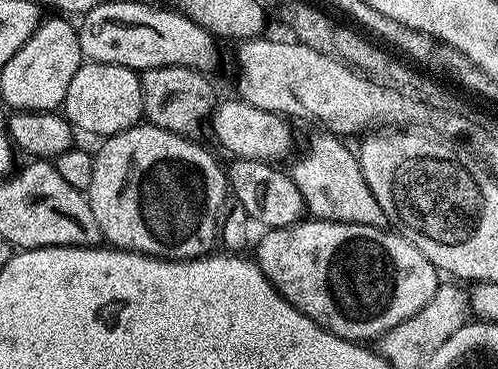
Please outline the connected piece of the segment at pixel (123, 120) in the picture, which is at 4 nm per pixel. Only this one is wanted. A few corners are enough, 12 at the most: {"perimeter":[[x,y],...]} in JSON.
{"perimeter":[[85,60],[62,113],[100,139],[141,124],[140,73]]}

